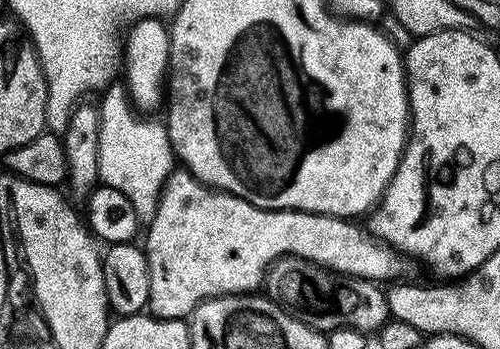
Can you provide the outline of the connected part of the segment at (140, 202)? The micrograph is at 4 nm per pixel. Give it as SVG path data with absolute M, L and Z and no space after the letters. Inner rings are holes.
M114 83L101 94L100 115L100 181L105 188L128 195L128 203L136 207L139 222L149 223L156 215L164 183L176 165L170 137L161 120L149 121L149 116L135 109L125 84Z

